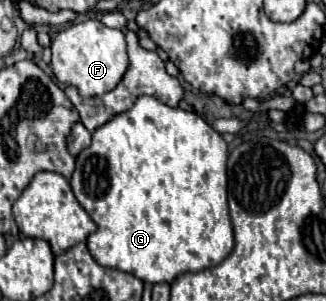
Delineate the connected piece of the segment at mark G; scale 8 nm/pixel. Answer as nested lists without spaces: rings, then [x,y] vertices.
[[[145,95],[139,97],[129,111],[115,115],[109,123],[99,127],[93,133],[91,147],[81,151],[81,155],[77,157],[77,167],[69,181],[77,201],[97,223],[97,231],[93,235],[89,235],[89,239],[87,239],[87,247],[89,247],[91,255],[97,259],[97,263],[101,263],[103,267],[109,267],[109,269],[131,273],[145,283],[169,283],[171,285],[177,277],[181,277],[185,273],[197,273],[197,271],[209,269],[211,265],[215,267],[225,257],[229,257],[235,241],[233,241],[233,225],[231,225],[229,207],[227,207],[227,157],[229,157],[229,151],[227,151],[225,139],[201,115],[197,115],[195,111],[185,111],[181,107],[169,107],[169,105],[161,103],[159,99],[145,97]]]

